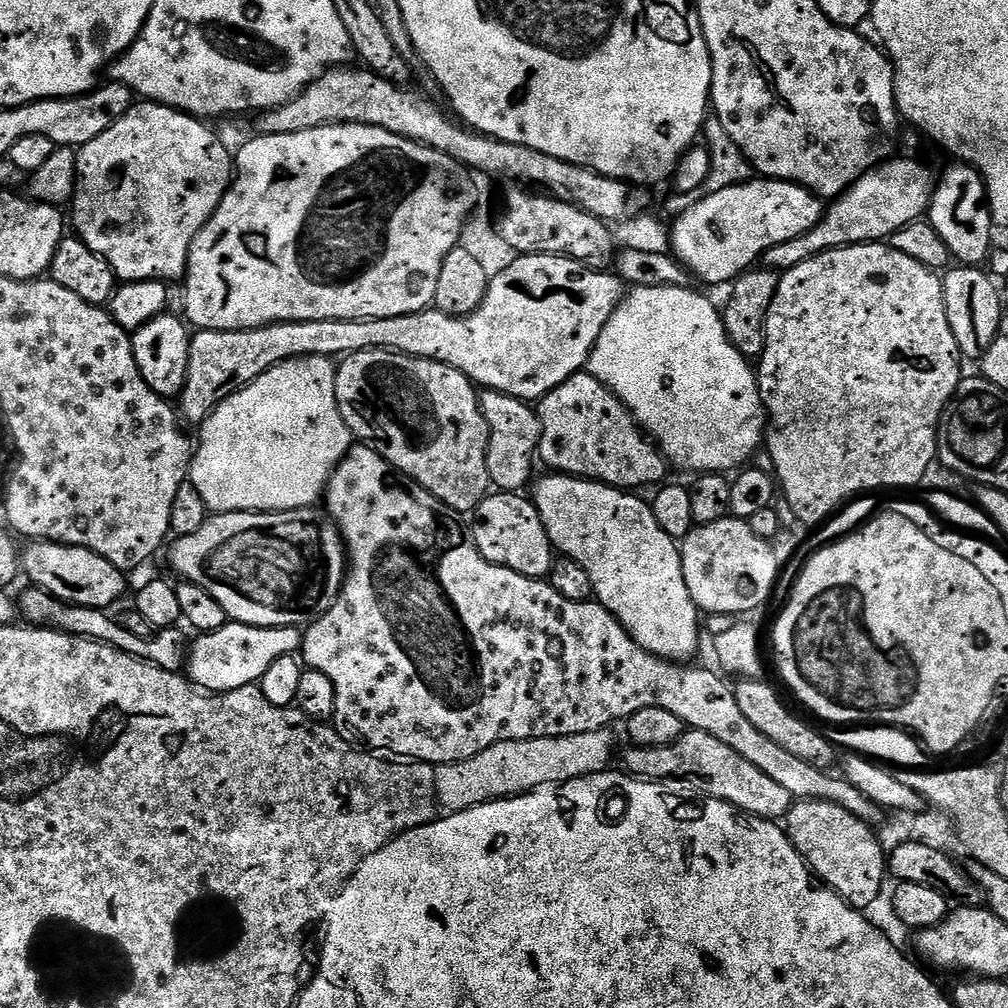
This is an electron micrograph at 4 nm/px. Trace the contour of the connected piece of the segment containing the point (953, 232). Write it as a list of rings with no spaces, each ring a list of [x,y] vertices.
[[[963,162],[953,163],[953,168],[948,168],[944,172],[944,177],[939,177],[938,183],[932,189],[932,204],[928,207],[926,217],[929,224],[938,230],[938,235],[942,242],[946,242],[948,255],[953,261],[959,262],[964,266],[980,266],[987,261],[993,247],[992,228],[994,221],[992,219],[992,210],[988,207],[988,190],[984,186],[984,177],[981,176],[978,169],[970,164]]]

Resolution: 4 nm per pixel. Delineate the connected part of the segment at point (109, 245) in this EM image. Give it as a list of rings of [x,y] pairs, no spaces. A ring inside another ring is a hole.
[[[151,102],[133,103],[132,109],[106,134],[98,134],[94,142],[86,142],[84,148],[76,153],[76,175],[79,187],[82,189],[82,196],[88,199],[88,221],[84,224],[82,239],[99,254],[107,264],[116,271],[117,277],[121,281],[131,282],[134,280],[158,280],[161,282],[179,281],[188,270],[188,255],[192,250],[192,244],[200,236],[200,231],[210,222],[212,215],[218,210],[222,198],[228,192],[228,187],[232,185],[234,175],[234,156],[228,148],[207,128],[203,119],[197,118],[187,112],[181,112],[179,108],[167,108],[164,104],[154,104]]]

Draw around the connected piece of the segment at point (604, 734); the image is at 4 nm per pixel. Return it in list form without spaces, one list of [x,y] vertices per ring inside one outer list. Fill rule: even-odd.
[[[611,731],[587,732],[562,738],[541,740],[507,740],[482,750],[469,760],[442,764],[436,768],[436,803],[445,813],[470,810],[491,800],[522,796],[543,784],[563,784],[576,776],[603,772],[612,760]]]

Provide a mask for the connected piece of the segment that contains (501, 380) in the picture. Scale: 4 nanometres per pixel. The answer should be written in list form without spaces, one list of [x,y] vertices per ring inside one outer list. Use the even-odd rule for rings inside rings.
[[[520,254],[515,259],[513,264],[506,265],[497,276],[495,273],[489,279],[486,298],[470,316],[448,316],[445,312],[425,310],[373,320],[299,320],[265,324],[262,328],[247,328],[241,332],[197,331],[190,346],[188,377],[178,397],[179,415],[193,426],[203,424],[227,396],[241,392],[250,382],[287,360],[301,360],[304,356],[343,358],[375,348],[445,364],[466,374],[473,384],[484,390],[504,392],[525,402],[539,401],[541,396],[554,390],[554,386],[566,382],[566,378],[587,365],[588,356],[606,322],[610,322],[614,310],[626,295],[626,285],[611,271],[589,268],[565,256]]]

